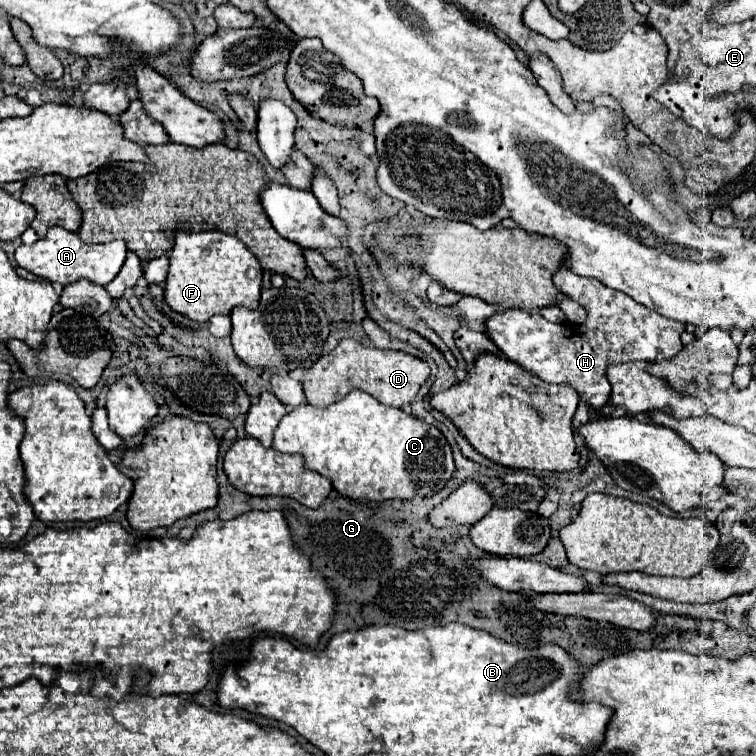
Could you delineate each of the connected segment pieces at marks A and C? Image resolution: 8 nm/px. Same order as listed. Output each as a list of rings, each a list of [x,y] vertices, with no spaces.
[[[52,226],[46,234],[46,238],[34,242],[32,246],[20,246],[14,254],[18,266],[26,268],[28,272],[42,276],[50,282],[58,282],[62,286],[68,286],[80,278],[86,278],[90,282],[96,284],[108,284],[116,278],[116,274],[120,272],[124,260],[126,260],[126,244],[124,240],[112,240],[106,244],[86,244],[78,238],[76,232],[70,232],[62,226]]]
[[[352,390],[342,400],[326,408],[316,408],[308,402],[300,404],[300,408],[294,408],[280,420],[274,432],[272,446],[278,452],[302,454],[310,470],[332,480],[332,486],[342,496],[348,496],[352,500],[384,502],[392,498],[410,500],[414,496],[430,496],[444,488],[444,482],[448,482],[456,470],[452,448],[438,428],[412,414],[402,412],[400,408],[380,404],[372,394],[364,390]]]

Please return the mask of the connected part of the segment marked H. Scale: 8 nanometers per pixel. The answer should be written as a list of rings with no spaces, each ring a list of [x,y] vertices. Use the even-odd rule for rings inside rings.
[[[564,266],[554,274],[554,286],[586,310],[584,324],[552,324],[534,312],[518,308],[496,312],[484,324],[484,334],[510,362],[532,372],[546,384],[568,384],[578,392],[582,402],[600,410],[610,400],[610,382],[606,378],[606,366],[610,362],[670,360],[680,352],[682,322],[664,318],[628,294],[604,286],[600,280],[578,276]]]

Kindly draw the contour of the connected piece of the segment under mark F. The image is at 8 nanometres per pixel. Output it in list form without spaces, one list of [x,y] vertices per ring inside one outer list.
[[[220,230],[178,232],[170,252],[164,298],[172,310],[204,324],[214,314],[230,314],[234,306],[254,310],[260,300],[262,270],[246,244]]]

